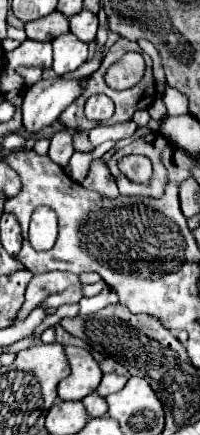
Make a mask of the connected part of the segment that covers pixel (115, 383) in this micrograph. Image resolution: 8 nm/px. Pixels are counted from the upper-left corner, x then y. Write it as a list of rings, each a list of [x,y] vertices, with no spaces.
[[[108,373],[108,375],[104,375],[104,377],[102,377],[102,383],[98,385],[96,393],[98,393],[98,395],[102,395],[102,397],[108,397],[110,393],[120,391],[124,385],[126,385],[126,377],[116,375],[116,373]]]

